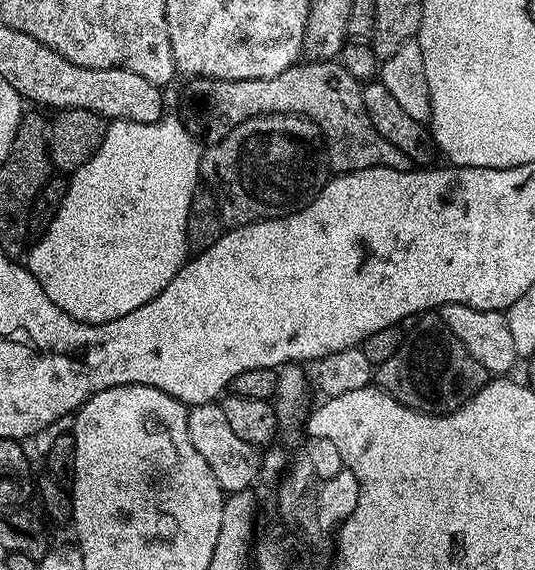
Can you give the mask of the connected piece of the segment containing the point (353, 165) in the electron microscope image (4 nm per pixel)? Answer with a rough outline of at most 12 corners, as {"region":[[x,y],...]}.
{"region":[[337,60],[270,78],[190,78],[179,117],[205,144],[300,114],[334,171],[410,169]]}

